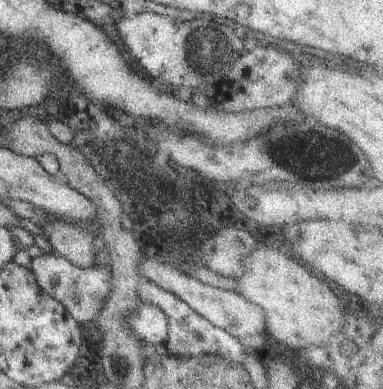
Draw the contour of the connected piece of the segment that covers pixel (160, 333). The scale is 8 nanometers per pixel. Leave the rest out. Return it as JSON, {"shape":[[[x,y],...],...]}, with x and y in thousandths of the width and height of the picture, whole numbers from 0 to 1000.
{"shape":[[[366,776],[360,792],[329,815],[345,856],[399,889],[439,871],[439,812],[405,784]]]}

